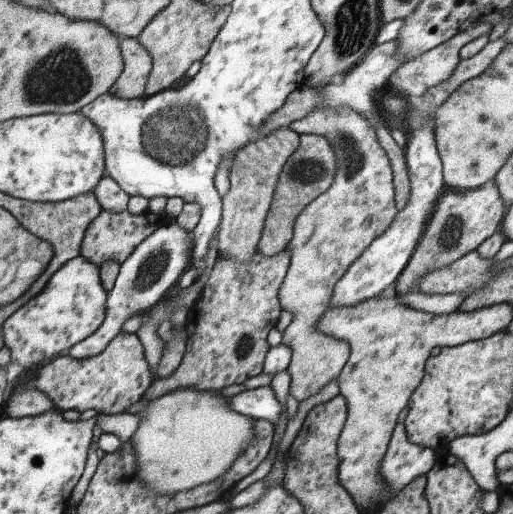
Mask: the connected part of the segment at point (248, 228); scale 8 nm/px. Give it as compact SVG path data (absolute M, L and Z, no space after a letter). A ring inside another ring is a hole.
M285 126L263 138L246 144L234 155L233 165L229 171L230 189L222 197L218 251L220 257L224 257L224 259L219 260L234 259L234 261L250 261L252 259L252 255L254 255L254 251L256 251L262 235L266 214L270 210L270 202L272 202L272 196L274 196L274 188L276 188L276 182L278 182L278 176L280 176L280 172L282 172L282 168L284 168L290 155L293 155L294 151L298 149L300 136L301 134Z

